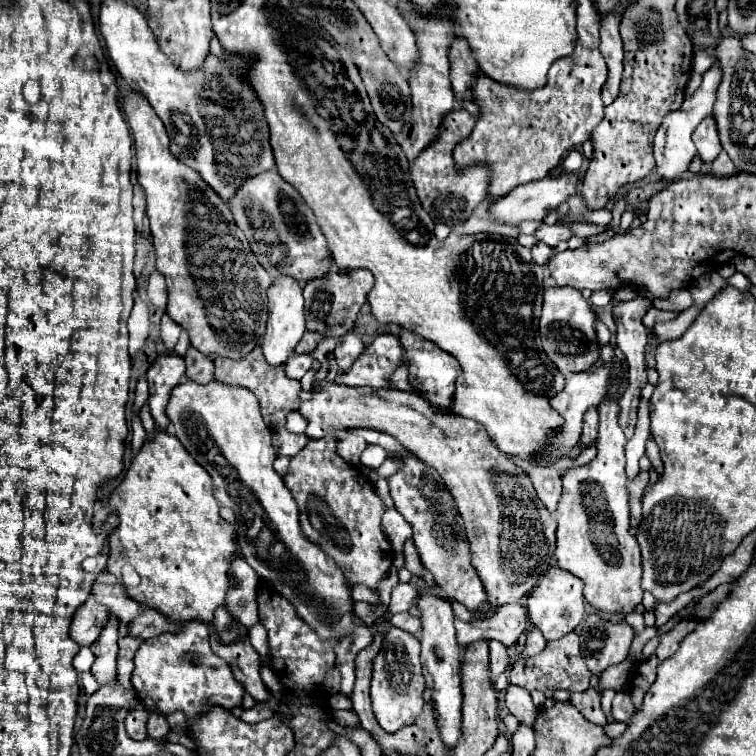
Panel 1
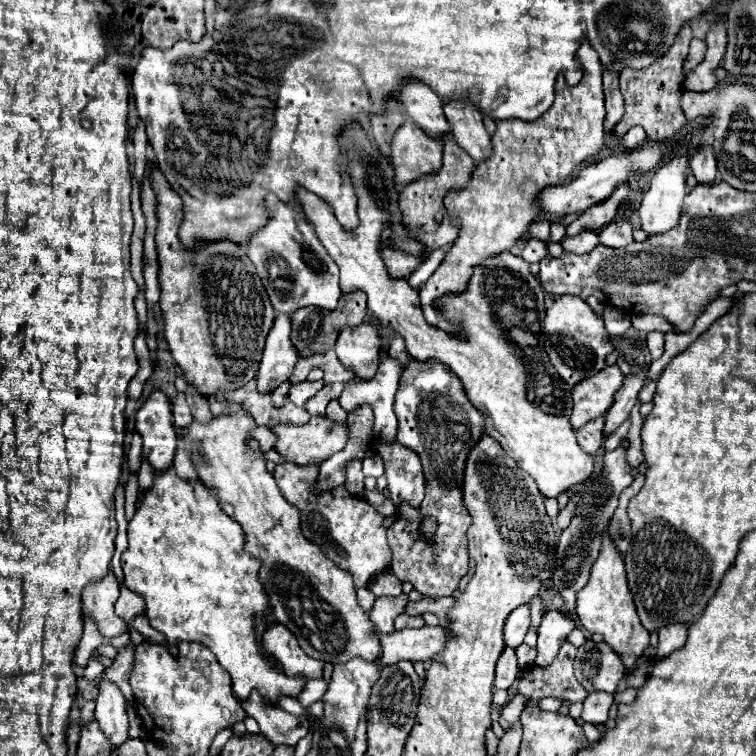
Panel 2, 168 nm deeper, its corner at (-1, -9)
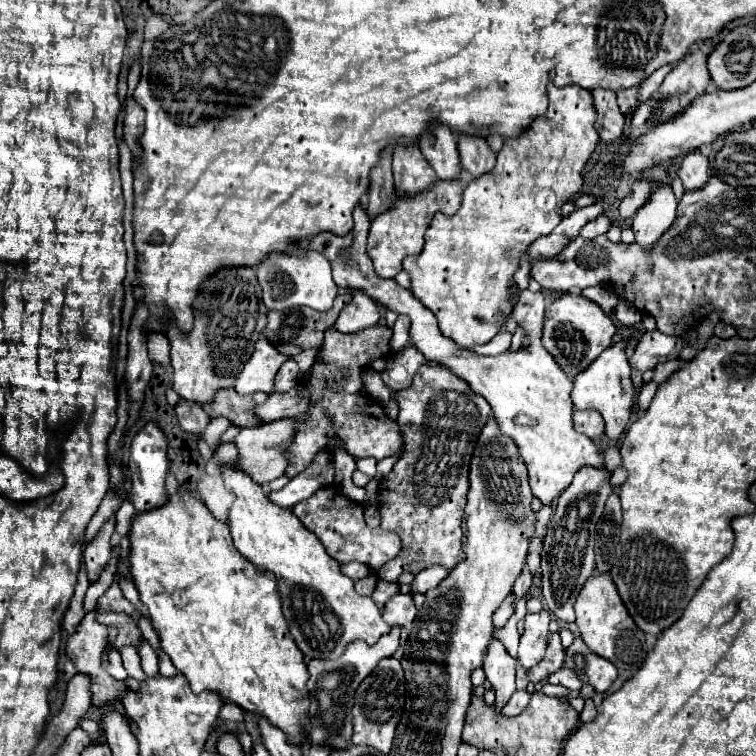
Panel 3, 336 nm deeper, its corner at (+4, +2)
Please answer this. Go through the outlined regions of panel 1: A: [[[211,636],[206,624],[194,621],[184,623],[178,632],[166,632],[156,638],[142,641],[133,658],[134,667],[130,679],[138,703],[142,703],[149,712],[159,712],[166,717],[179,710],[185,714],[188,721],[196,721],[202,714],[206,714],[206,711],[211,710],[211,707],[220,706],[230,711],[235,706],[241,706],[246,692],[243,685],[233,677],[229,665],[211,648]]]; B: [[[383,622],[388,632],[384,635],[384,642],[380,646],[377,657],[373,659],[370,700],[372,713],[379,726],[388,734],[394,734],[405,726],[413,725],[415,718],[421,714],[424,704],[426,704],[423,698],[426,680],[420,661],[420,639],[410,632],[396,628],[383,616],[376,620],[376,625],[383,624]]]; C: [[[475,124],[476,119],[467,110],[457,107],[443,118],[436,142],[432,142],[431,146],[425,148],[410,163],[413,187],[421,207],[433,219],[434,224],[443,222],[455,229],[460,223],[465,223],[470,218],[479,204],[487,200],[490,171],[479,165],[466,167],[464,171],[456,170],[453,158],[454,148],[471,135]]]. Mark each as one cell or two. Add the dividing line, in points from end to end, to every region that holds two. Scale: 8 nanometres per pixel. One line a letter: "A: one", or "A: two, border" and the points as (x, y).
A: one
B: one
C: one

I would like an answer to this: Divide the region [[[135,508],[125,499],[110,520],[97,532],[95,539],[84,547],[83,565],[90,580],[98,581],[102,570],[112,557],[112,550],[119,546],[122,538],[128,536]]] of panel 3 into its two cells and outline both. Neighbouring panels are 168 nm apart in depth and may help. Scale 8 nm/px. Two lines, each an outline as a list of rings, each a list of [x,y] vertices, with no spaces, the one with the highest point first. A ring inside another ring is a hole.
[[[125,499],[120,507],[116,509],[114,515],[116,525],[110,539],[111,551],[119,546],[119,542],[121,542],[122,538],[128,536],[132,524],[132,518],[136,516],[135,508],[129,500]]]
[[[115,515],[106,521],[97,532],[95,539],[84,547],[83,565],[90,580],[98,581],[102,570],[112,557],[110,539],[115,528]]]

